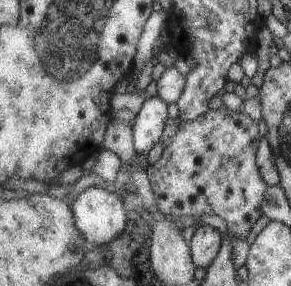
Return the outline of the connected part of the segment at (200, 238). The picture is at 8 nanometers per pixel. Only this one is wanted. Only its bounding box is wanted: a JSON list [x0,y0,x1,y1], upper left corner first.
[190,225,224,269]

